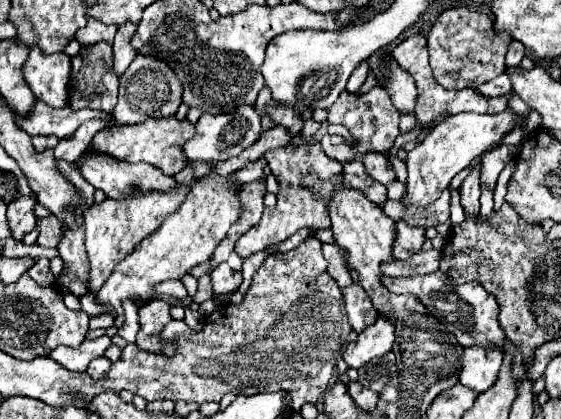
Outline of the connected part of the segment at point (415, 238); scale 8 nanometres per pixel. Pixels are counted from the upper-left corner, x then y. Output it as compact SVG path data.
M397 222L397 240L393 244L393 256L397 260L409 260L423 248L425 228L413 228L407 222Z

